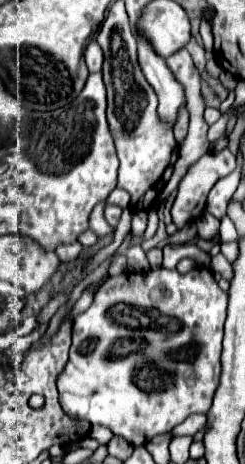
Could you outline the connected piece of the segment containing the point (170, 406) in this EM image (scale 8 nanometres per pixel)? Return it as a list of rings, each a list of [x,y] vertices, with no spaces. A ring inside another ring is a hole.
[[[163,267],[147,271],[147,273],[131,273],[125,271],[119,277],[109,277],[103,287],[97,291],[95,299],[93,299],[93,307],[89,307],[73,325],[73,347],[69,353],[69,361],[65,365],[65,371],[59,375],[57,381],[57,389],[59,389],[59,403],[61,407],[67,411],[67,415],[77,417],[77,419],[85,419],[93,425],[103,425],[109,427],[115,435],[127,439],[131,445],[139,447],[139,445],[147,445],[149,439],[153,439],[155,435],[161,433],[169,433],[173,431],[173,427],[177,427],[179,423],[183,423],[189,415],[193,413],[207,413],[211,407],[211,399],[213,399],[213,391],[217,389],[219,383],[219,373],[221,373],[221,365],[219,365],[219,355],[221,355],[221,339],[223,339],[223,323],[225,323],[225,307],[227,307],[227,293],[219,289],[211,269],[207,267],[193,267],[189,273],[179,273],[177,269],[167,271]],[[117,345],[123,345],[125,351],[117,351]]]

